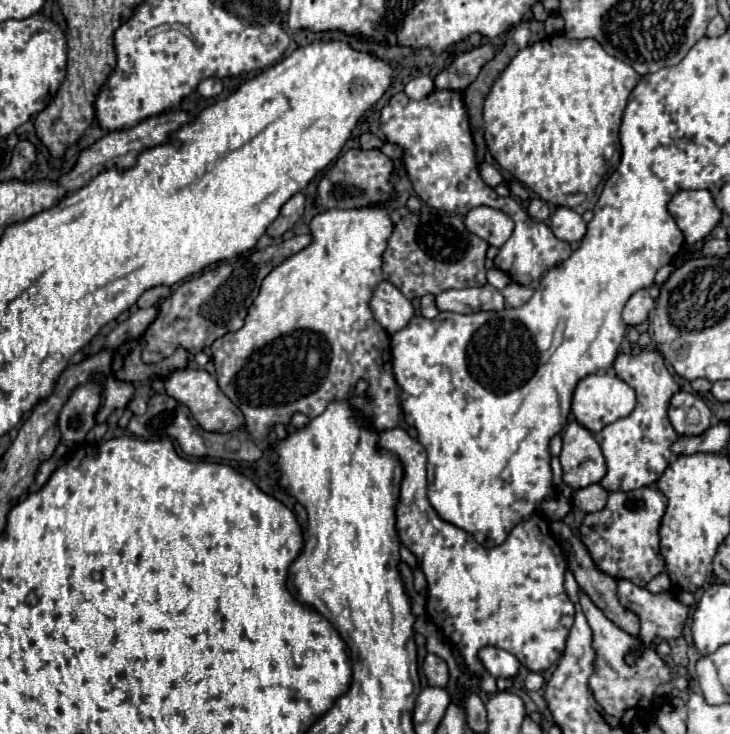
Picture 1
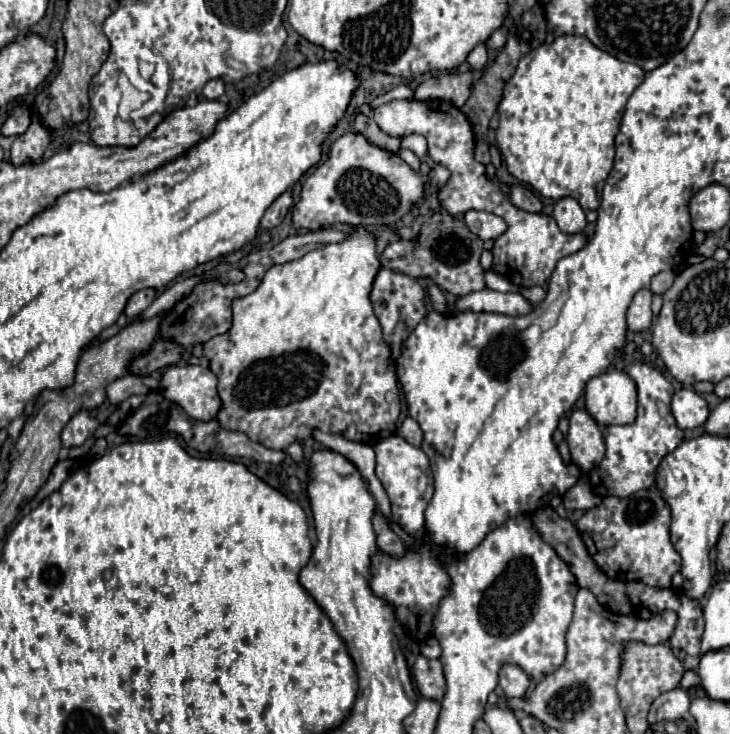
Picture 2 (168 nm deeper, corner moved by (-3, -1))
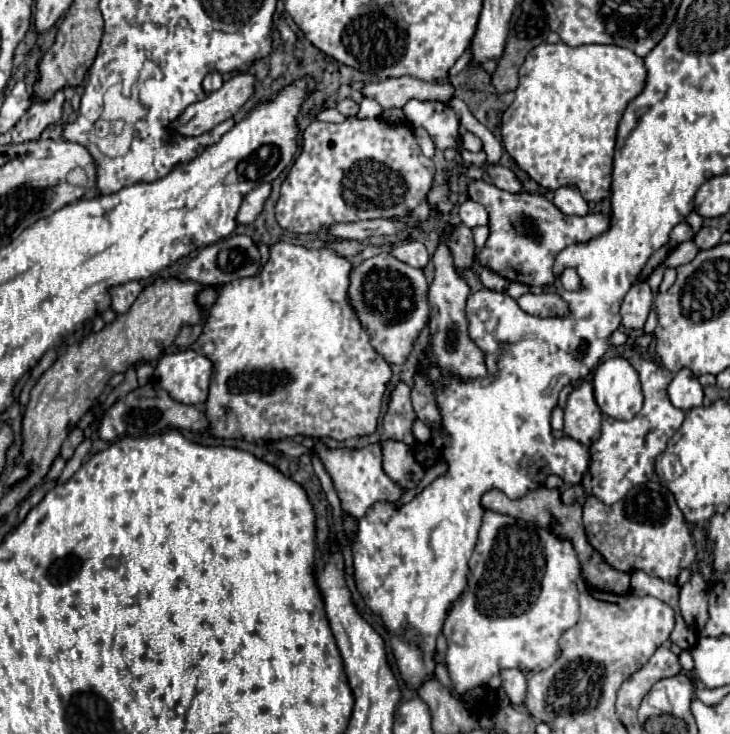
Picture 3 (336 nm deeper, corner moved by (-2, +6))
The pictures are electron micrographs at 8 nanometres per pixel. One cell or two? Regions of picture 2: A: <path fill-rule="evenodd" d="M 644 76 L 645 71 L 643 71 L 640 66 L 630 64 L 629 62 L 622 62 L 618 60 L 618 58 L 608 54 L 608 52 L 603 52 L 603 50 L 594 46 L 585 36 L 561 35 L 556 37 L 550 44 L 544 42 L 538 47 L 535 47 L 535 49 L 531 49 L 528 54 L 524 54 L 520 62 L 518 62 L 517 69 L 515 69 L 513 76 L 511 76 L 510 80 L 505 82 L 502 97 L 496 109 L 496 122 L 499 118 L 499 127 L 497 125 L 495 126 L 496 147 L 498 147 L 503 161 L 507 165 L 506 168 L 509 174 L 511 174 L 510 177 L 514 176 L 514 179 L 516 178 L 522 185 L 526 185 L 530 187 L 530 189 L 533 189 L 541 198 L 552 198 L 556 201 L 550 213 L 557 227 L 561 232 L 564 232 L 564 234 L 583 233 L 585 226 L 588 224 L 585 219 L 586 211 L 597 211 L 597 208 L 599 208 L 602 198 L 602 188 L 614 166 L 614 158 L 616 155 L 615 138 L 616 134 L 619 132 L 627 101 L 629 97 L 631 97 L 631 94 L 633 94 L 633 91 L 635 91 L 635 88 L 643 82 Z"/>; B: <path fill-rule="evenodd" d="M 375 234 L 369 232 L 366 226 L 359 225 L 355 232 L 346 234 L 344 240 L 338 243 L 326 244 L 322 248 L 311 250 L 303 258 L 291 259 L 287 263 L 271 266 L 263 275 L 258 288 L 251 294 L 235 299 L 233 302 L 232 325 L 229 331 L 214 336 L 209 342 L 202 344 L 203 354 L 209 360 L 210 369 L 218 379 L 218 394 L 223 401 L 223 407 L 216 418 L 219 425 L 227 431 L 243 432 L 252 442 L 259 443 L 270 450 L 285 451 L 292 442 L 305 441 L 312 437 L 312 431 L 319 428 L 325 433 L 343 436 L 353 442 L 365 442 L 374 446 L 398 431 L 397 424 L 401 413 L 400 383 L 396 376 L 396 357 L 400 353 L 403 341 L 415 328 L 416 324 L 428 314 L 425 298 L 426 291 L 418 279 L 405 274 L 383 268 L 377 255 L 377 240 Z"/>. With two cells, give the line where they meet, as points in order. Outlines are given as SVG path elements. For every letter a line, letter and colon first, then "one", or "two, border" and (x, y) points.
A: two, border (556, 201), (561, 197), (573, 196), (585, 211)
B: two, border (382, 267), (374, 276), (369, 296), (381, 335), (391, 348), (394, 358)

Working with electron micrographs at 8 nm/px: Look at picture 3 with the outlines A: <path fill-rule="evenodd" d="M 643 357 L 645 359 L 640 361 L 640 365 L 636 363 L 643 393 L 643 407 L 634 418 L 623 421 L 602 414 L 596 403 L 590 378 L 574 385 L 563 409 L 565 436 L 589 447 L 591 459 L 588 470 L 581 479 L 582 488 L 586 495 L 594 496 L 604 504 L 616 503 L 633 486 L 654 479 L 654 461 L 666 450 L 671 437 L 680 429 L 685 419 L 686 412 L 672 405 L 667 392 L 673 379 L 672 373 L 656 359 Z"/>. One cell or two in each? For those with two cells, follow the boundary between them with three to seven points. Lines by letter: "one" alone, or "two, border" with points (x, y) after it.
A: two, border (603, 414), (600, 419), (600, 434), (589, 447)

